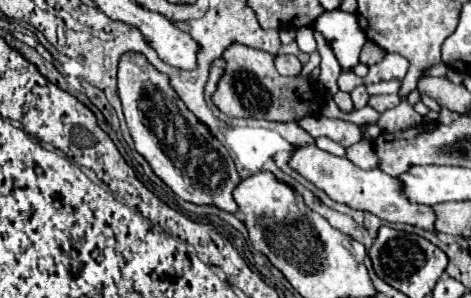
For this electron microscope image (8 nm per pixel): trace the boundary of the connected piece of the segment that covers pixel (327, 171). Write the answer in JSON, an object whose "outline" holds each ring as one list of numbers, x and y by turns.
{"outline":[[316,144,294,146,294,152,290,156,290,166,300,176,310,180,316,188,320,188,326,196,330,196,334,202,346,204,346,206,356,208,356,210,370,212,370,214,374,214,382,220,388,220,388,222,404,222,404,224,412,224,412,226,434,232,434,212,432,212,432,208,408,202,404,192,402,192,402,184,398,184,396,178,384,174,378,168,362,170,346,158,338,158,334,154,328,154,328,152,320,150]]}

